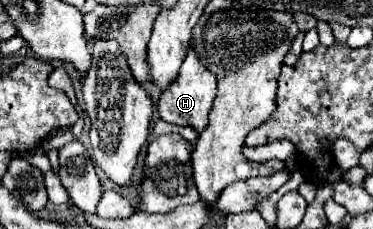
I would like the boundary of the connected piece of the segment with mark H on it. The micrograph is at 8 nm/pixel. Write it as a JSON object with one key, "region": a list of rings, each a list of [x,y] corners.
{"region":[[[190,49],[182,67],[180,67],[180,75],[176,77],[176,83],[172,83],[172,87],[164,95],[160,95],[158,113],[166,123],[188,125],[200,133],[208,125],[208,113],[214,103],[214,97],[216,97],[216,75],[212,71],[208,71],[200,63],[196,51]]]}

